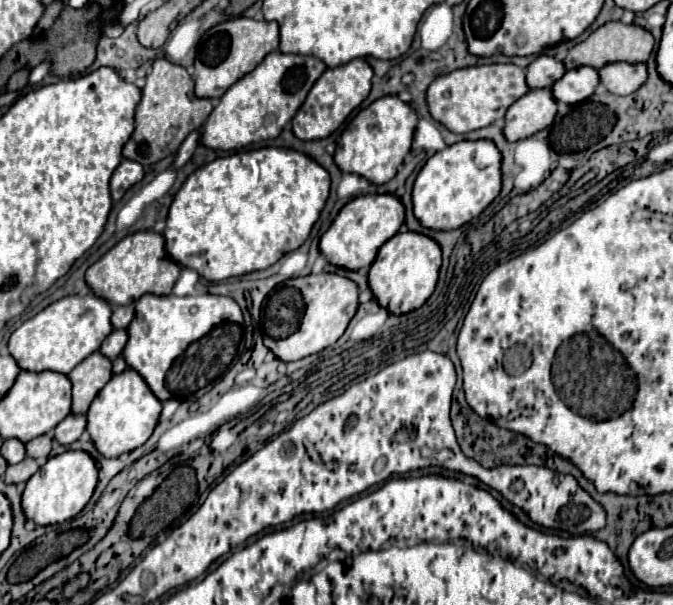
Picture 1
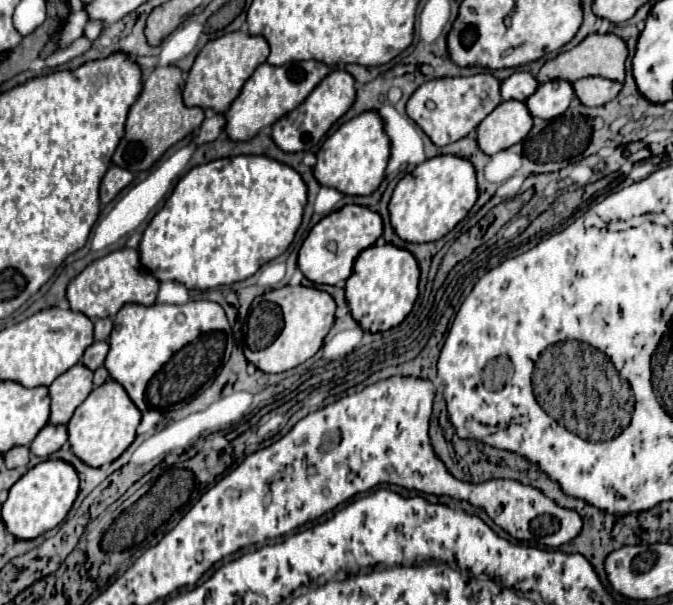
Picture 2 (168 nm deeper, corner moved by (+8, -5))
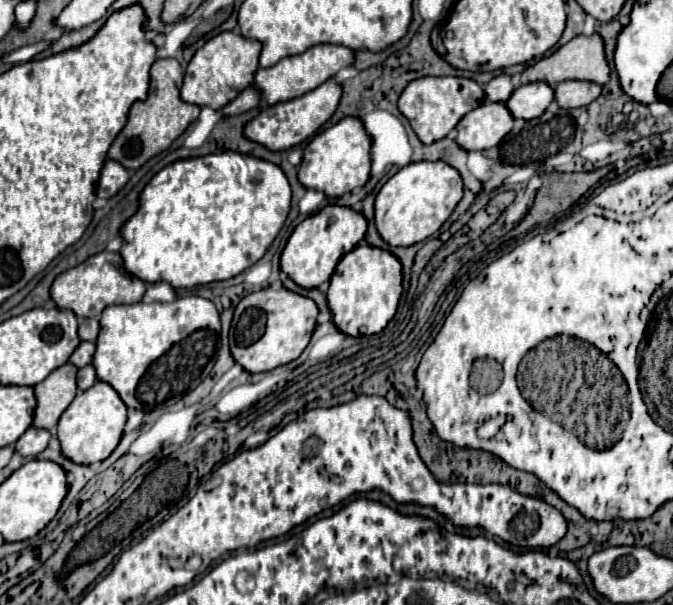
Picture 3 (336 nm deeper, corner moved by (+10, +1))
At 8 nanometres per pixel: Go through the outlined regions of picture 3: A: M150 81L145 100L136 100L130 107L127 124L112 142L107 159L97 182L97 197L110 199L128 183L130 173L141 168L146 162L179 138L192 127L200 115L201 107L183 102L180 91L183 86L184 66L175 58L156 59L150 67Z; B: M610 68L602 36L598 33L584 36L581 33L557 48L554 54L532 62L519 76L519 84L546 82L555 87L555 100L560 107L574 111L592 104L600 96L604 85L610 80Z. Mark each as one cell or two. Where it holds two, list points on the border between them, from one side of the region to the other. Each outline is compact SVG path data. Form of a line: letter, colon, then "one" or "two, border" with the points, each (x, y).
A: two, border (107, 159), (115, 159), (130, 172)
B: two, border (603, 86), (589, 80), (564, 80), (560, 81), (555, 87)

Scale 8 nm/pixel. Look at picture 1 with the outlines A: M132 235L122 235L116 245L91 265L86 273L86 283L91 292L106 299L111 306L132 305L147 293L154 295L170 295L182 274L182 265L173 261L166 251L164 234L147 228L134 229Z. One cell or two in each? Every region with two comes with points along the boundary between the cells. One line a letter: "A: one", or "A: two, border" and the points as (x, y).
A: one

